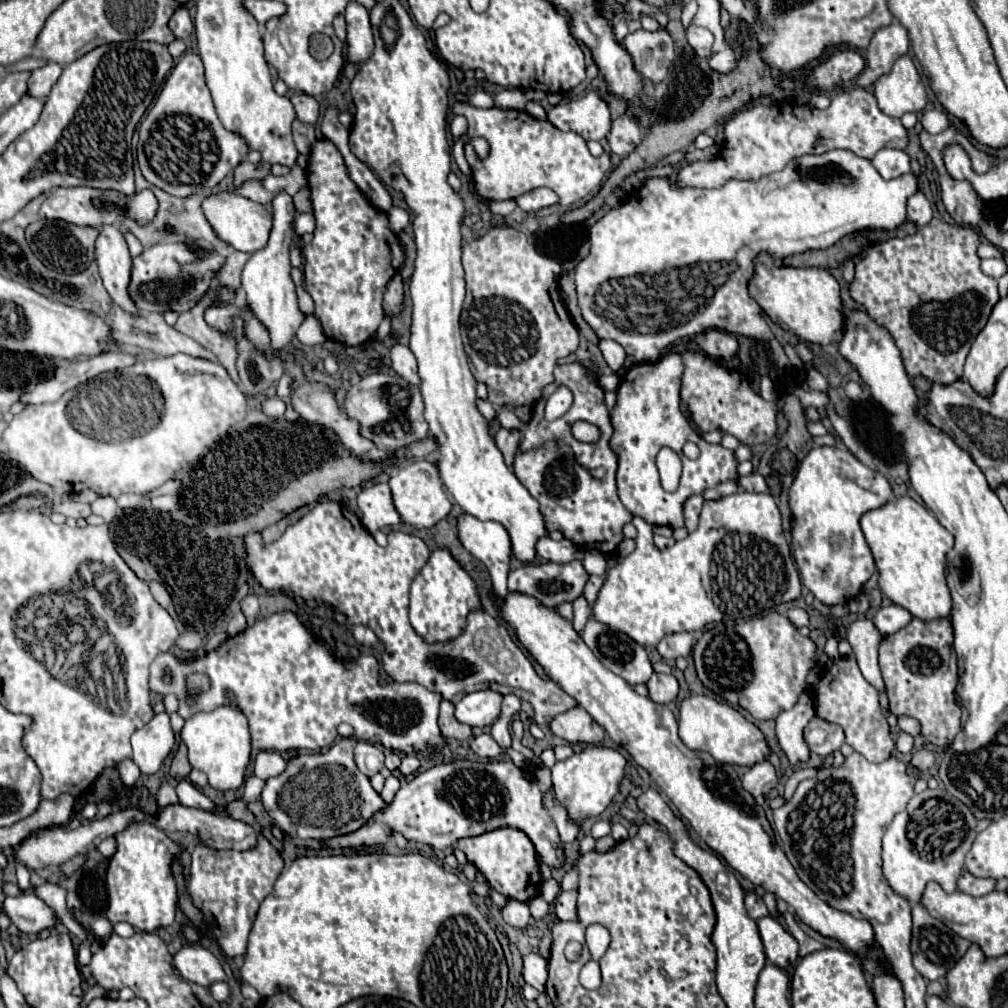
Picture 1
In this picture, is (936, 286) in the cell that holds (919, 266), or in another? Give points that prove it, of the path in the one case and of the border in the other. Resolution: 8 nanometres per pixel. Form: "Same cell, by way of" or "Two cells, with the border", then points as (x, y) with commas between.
Same cell, by way of (930, 276)

